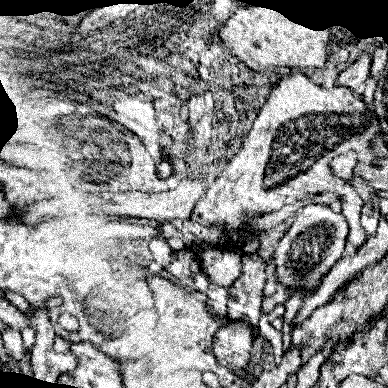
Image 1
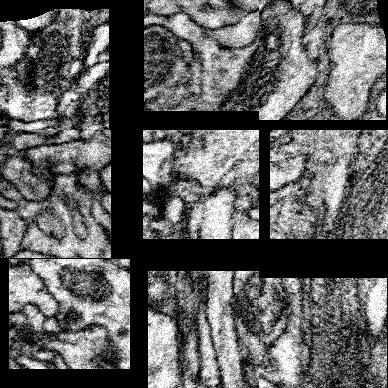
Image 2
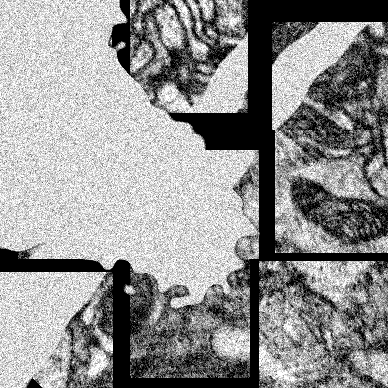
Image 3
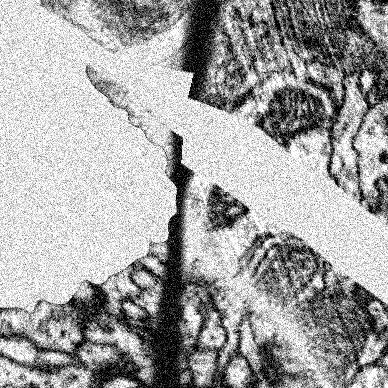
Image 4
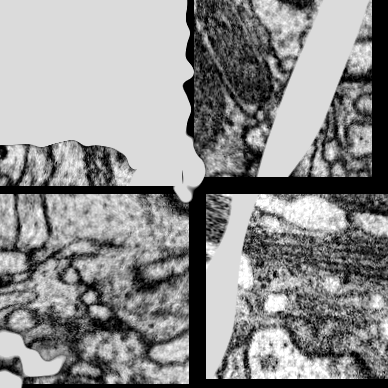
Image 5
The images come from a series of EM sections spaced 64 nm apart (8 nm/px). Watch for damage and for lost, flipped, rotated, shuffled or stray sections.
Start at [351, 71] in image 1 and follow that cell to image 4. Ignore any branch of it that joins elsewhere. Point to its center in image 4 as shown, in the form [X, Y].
[330, 77]

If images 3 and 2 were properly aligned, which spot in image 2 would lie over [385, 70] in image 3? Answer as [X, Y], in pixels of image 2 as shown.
[63, 18]

